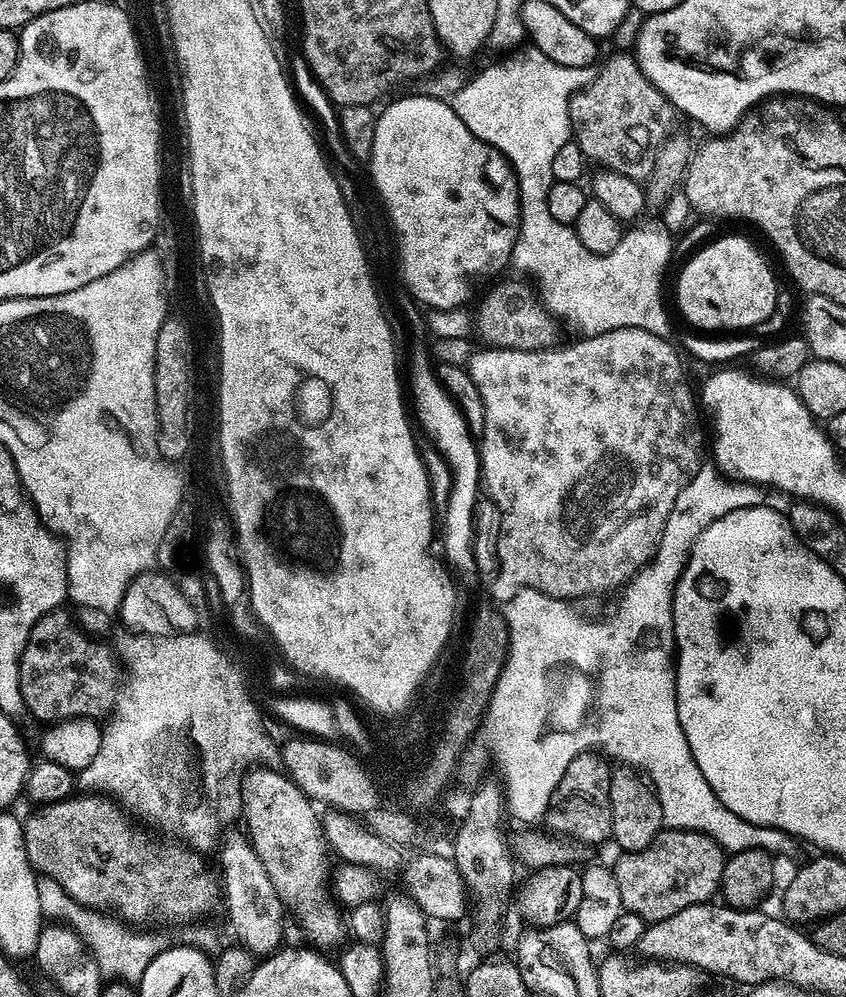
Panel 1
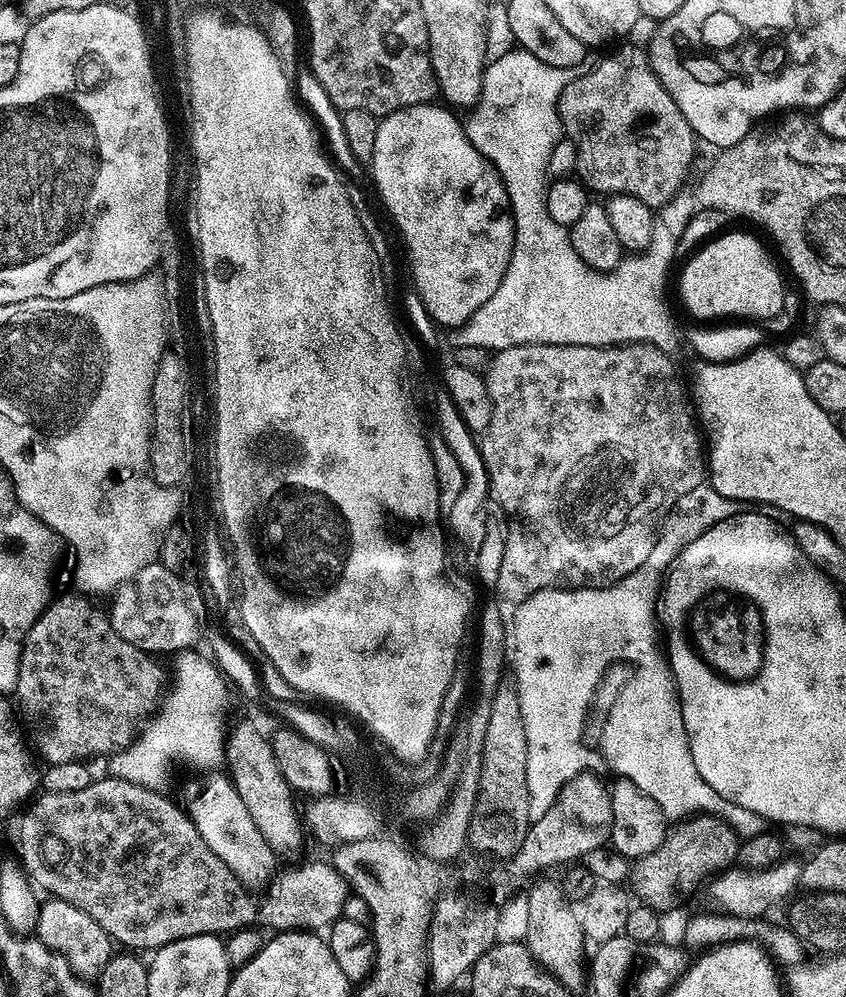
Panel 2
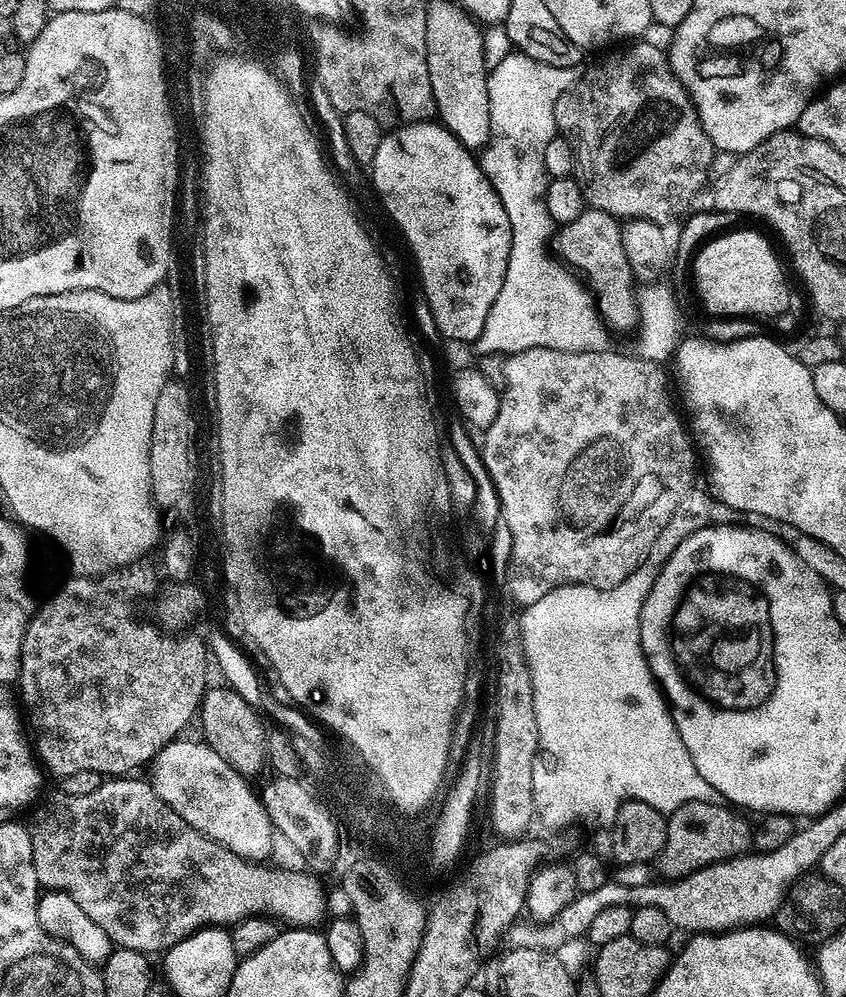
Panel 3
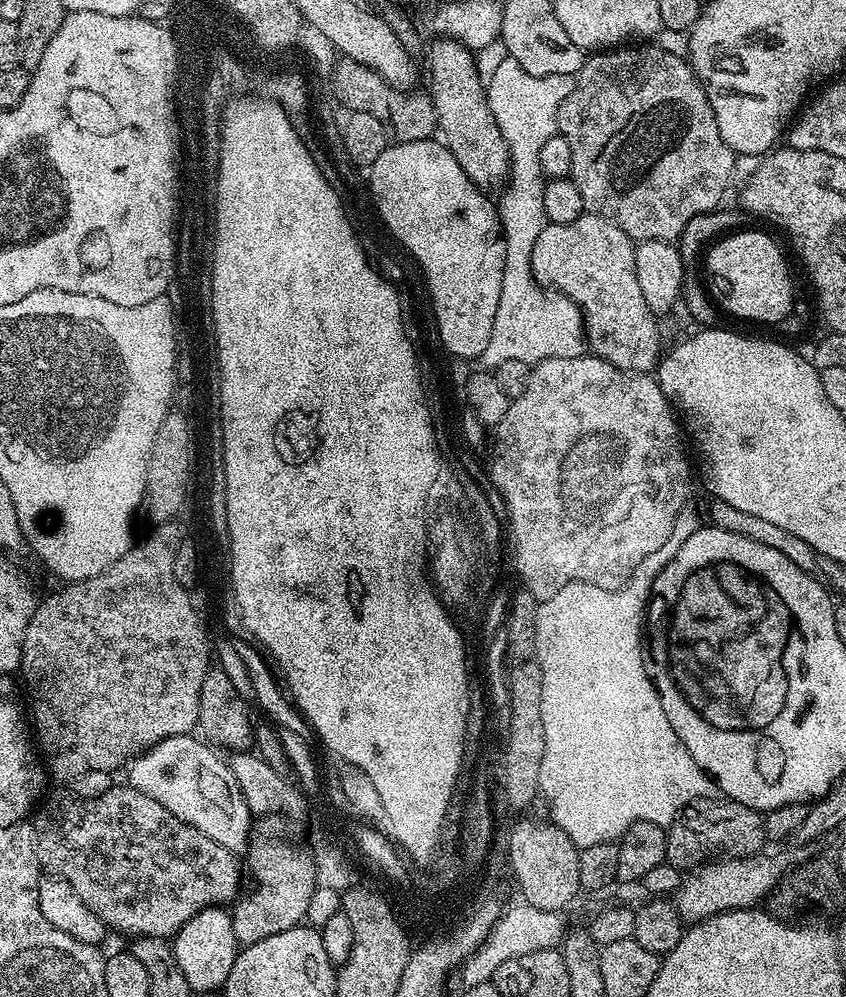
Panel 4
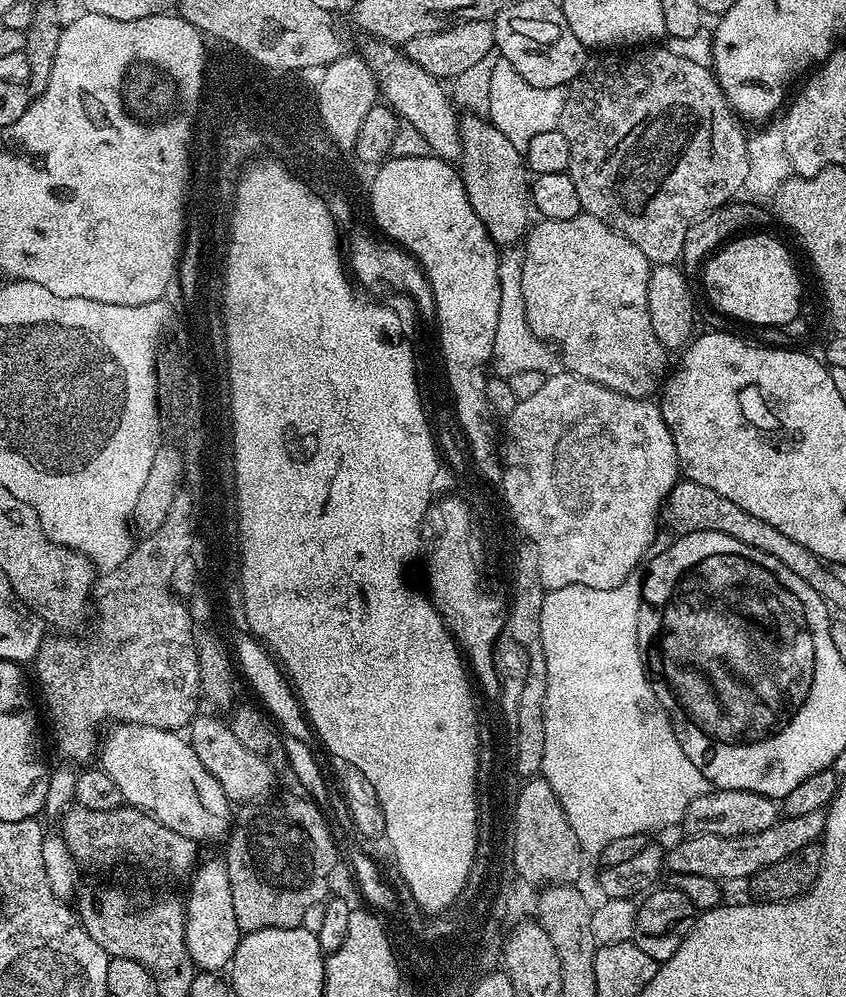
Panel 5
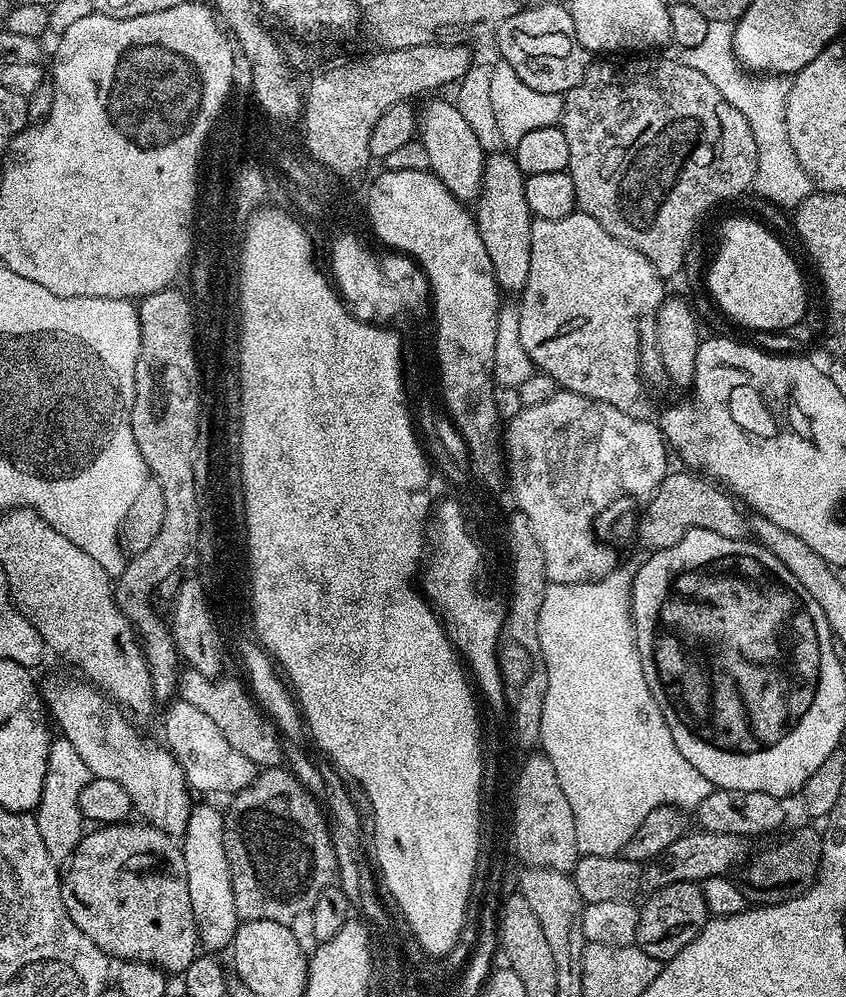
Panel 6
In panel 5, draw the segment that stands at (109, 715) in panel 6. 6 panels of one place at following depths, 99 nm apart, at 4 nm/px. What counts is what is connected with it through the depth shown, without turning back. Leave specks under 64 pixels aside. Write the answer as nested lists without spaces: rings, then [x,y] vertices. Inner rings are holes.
[[[117,724],[112,733],[98,748],[98,764],[118,785],[118,790],[131,807],[140,808],[153,816],[162,826],[182,834],[186,838],[203,842],[204,839],[216,840],[227,837],[234,824],[234,808],[228,796],[218,786],[215,778],[198,762],[192,745],[179,731],[168,732],[164,728],[147,728],[141,724]]]

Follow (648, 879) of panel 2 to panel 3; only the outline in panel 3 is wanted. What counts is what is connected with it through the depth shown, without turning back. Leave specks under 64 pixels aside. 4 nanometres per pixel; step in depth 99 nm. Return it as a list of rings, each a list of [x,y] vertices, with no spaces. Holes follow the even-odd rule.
[[[686,802],[667,817],[666,842],[658,857],[660,872],[665,881],[681,880],[691,872],[702,870],[723,860],[743,856],[752,848],[753,825],[747,824],[739,811],[724,804]]]

